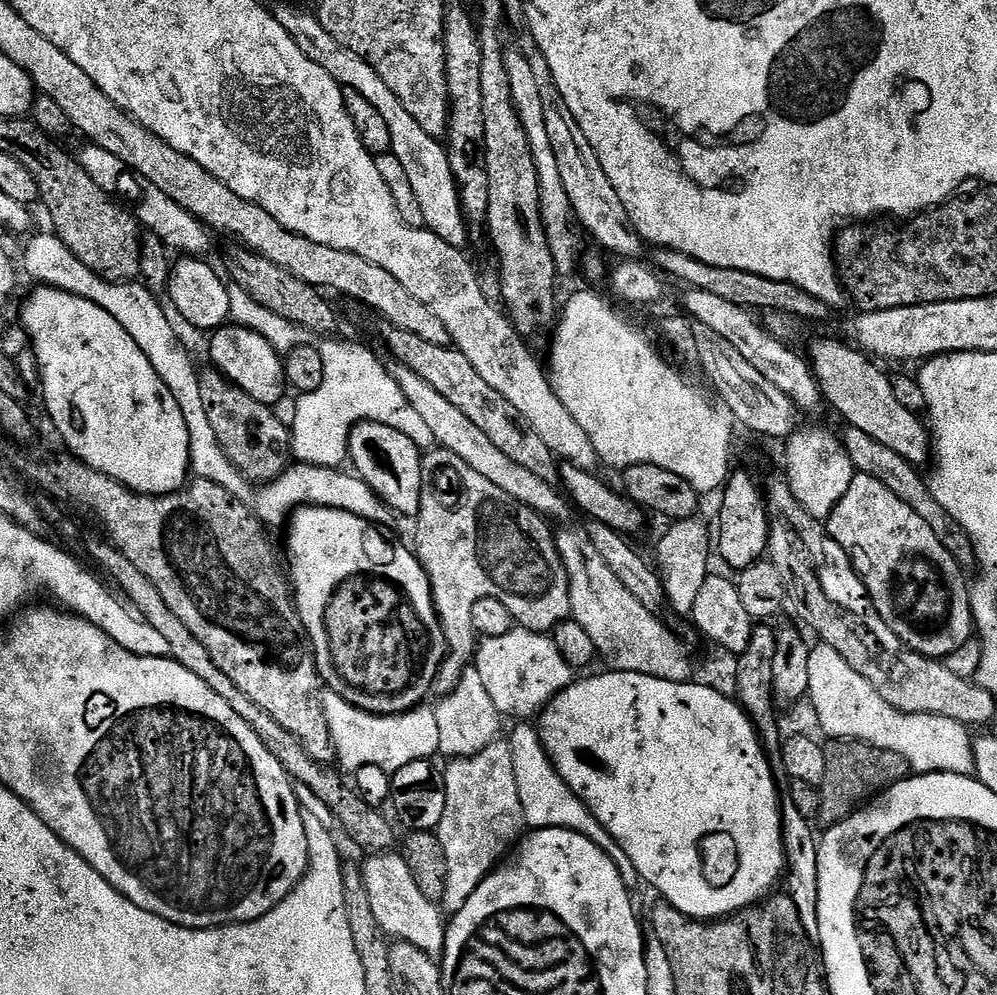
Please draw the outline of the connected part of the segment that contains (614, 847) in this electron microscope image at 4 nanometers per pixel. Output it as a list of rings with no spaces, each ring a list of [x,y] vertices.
[[[520,724],[513,730],[512,736],[507,737],[507,741],[514,758],[514,778],[518,778],[518,798],[522,798],[525,825],[532,830],[565,828],[577,832],[590,838],[590,842],[597,844],[606,855],[619,857],[621,850],[618,842],[614,842],[614,838],[600,825],[598,818],[590,814],[590,810],[574,794],[574,790],[566,786],[542,746],[539,731],[533,725],[531,728],[528,724]]]

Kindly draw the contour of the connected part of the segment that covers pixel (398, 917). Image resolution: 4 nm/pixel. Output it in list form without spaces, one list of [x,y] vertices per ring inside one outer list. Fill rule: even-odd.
[[[399,851],[378,852],[363,861],[362,871],[366,882],[366,894],[370,894],[370,910],[378,918],[378,926],[385,937],[393,941],[404,941],[416,946],[427,956],[443,957],[446,916],[438,907],[437,901],[426,898],[410,874],[403,855]]]

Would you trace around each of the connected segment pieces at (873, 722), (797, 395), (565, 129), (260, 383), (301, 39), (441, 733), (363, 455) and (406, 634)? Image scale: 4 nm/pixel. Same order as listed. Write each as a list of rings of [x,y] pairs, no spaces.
[[[817,643],[808,654],[809,702],[817,711],[820,724],[831,739],[858,740],[893,750],[910,762],[915,773],[956,773],[969,776],[975,771],[973,762],[973,737],[969,729],[941,715],[907,715],[890,706],[878,690],[847,665],[836,650]]]
[[[688,288],[685,293],[684,308],[689,312],[687,315],[696,324],[710,326],[714,334],[726,338],[726,342],[730,342],[734,350],[741,352],[742,358],[746,358],[750,366],[754,366],[767,380],[774,382],[774,386],[778,386],[782,394],[790,397],[796,403],[797,409],[816,408],[822,404],[820,386],[812,374],[809,361],[805,357],[803,360],[798,353],[791,352],[785,341],[771,336],[761,321],[752,317],[755,315],[751,311],[742,306],[734,306],[734,302],[725,302],[724,299],[718,298],[718,294],[710,294],[706,290]]]
[[[527,26],[521,27],[518,47],[534,70],[534,78],[542,98],[542,110],[546,117],[546,131],[550,134],[550,146],[554,146],[554,158],[558,158],[558,175],[562,177],[562,186],[566,186],[566,194],[570,198],[577,225],[587,235],[589,232],[605,248],[605,253],[613,252],[613,257],[622,260],[643,261],[646,256],[646,241],[630,222],[630,214],[626,214],[626,206],[622,206],[618,190],[610,186],[610,178],[606,178],[606,170],[602,170],[602,162],[598,162],[594,146],[590,146],[586,134],[582,134],[582,126],[578,126],[570,106],[566,106],[566,98],[562,98],[558,82],[554,82],[554,74],[550,74],[546,54],[538,50],[538,42],[534,42],[534,34]]]
[[[229,323],[227,327],[218,329],[208,344],[208,356],[212,359],[209,360],[211,367],[218,369],[222,375],[228,377],[231,384],[236,384],[242,390],[246,390],[246,394],[250,394],[250,398],[254,398],[254,402],[276,406],[276,403],[283,398],[284,392],[286,393],[284,362],[281,353],[276,352],[274,346],[270,346],[270,342],[266,342],[266,338],[262,338],[262,334],[258,334],[254,330],[240,328],[233,323]]]
[[[292,4],[278,5],[274,8],[274,15],[276,21],[294,38],[294,42],[298,42],[298,50],[302,50],[302,54],[306,54],[310,62],[318,62],[318,66],[322,66],[322,70],[326,70],[326,74],[330,74],[330,78],[334,78],[334,82],[338,82],[341,88],[358,90],[358,94],[362,94],[366,102],[378,106],[378,114],[382,114],[382,119],[390,129],[391,155],[396,156],[398,162],[402,162],[402,170],[406,170],[406,178],[410,178],[410,186],[418,197],[418,206],[422,206],[424,227],[438,234],[442,242],[450,242],[450,246],[461,250],[467,249],[470,225],[464,205],[460,203],[460,188],[450,170],[445,145],[437,137],[426,134],[426,130],[422,130],[422,126],[414,122],[406,106],[398,102],[394,90],[390,90],[390,86],[386,86],[386,82],[378,78],[374,66],[362,62],[358,54],[346,50],[342,42],[335,40],[326,31],[326,26],[322,26],[319,15],[312,13],[311,16]]]
[[[475,666],[465,667],[458,686],[449,696],[439,697],[438,703],[434,739],[439,751],[445,752],[445,757],[473,756],[501,735],[501,714],[494,702],[490,702],[490,693],[482,683],[482,674],[478,674]]]
[[[378,422],[358,424],[348,439],[348,455],[355,475],[366,481],[392,512],[408,518],[420,513],[420,495],[426,475],[422,450],[406,438],[406,434],[398,434],[398,430]]]
[[[315,506],[298,508],[291,513],[287,530],[289,560],[287,556],[286,572],[290,577],[294,603],[302,618],[302,626],[308,635],[308,643],[312,646],[312,656],[316,659],[316,669],[321,681],[331,691],[337,692],[343,700],[353,704],[355,708],[360,708],[364,712],[372,712],[375,716],[399,716],[411,713],[413,711],[411,708],[415,704],[422,703],[427,692],[433,691],[436,672],[446,658],[444,628],[440,624],[440,616],[436,612],[436,604],[432,600],[432,587],[428,581],[428,575],[424,567],[420,565],[420,559],[416,556],[415,551],[411,547],[403,548],[400,544],[391,544],[380,533],[383,531],[376,524],[337,508],[317,508]]]

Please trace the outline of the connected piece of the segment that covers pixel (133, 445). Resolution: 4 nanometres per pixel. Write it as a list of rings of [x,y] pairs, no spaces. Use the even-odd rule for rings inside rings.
[[[36,286],[33,289],[28,296],[28,301],[24,304],[24,309],[20,312],[19,323],[28,333],[31,350],[39,361],[38,384],[39,387],[44,387],[44,404],[48,407],[48,416],[52,419],[57,434],[64,439],[63,447],[73,456],[77,456],[86,466],[122,482],[135,492],[141,492],[147,496],[165,496],[167,492],[180,491],[185,487],[184,475],[186,477],[189,475],[192,462],[189,431],[186,430],[186,418],[182,418],[182,410],[179,408],[178,402],[174,402],[174,394],[170,394],[166,382],[162,382],[162,378],[158,378],[158,370],[154,370],[154,366],[150,366],[150,358],[146,358],[146,354],[142,354],[142,350],[138,350],[138,342],[134,342],[134,338],[130,338],[130,334],[122,332],[120,327],[110,317],[105,316],[103,310],[96,307],[94,302],[90,302],[86,298],[78,298],[74,294],[63,292],[57,288]]]

